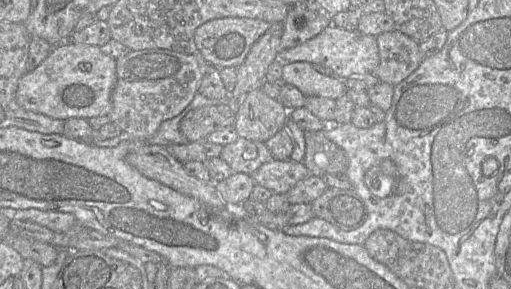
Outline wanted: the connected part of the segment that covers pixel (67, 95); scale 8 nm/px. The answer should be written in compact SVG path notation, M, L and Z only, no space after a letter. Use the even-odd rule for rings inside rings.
M67 41L54 46L35 69L21 77L16 100L22 108L54 119L89 119L110 113L116 82L116 59L103 53L99 46Z

